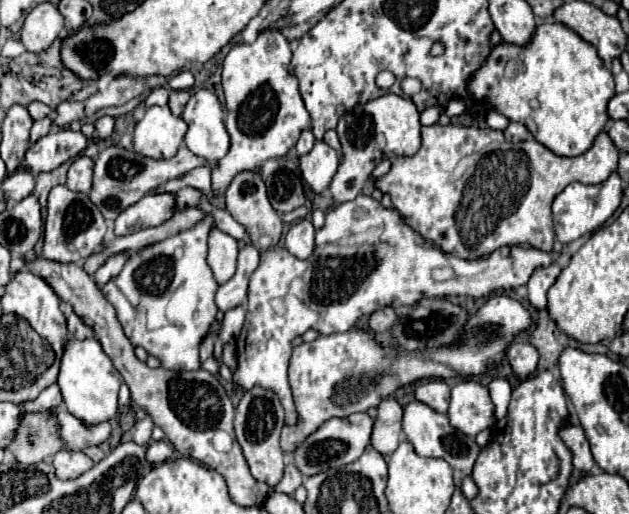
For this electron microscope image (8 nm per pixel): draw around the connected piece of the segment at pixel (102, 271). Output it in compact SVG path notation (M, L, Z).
M124 251L122 255L110 255L110 259L108 259L108 261L96 271L96 275L94 275L96 285L102 287L102 285L106 285L112 277L116 277L116 275L122 271L122 267L124 267L124 263L126 263L126 259L128 259L130 255L134 255L134 253L132 253L132 251Z

